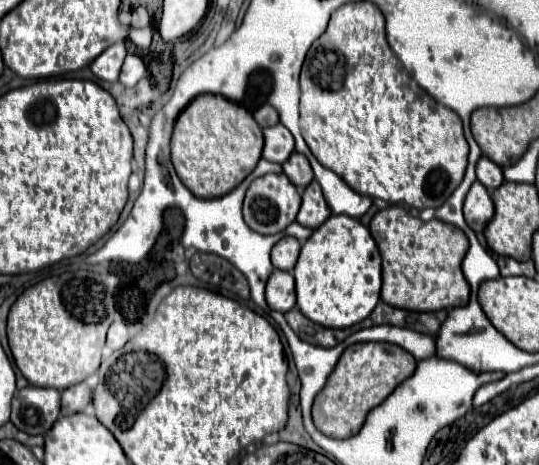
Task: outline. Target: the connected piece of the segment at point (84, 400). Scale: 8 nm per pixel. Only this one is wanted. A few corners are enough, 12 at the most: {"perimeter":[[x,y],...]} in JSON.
{"perimeter":[[80,382],[62,392],[62,416],[92,404],[92,390]]}

